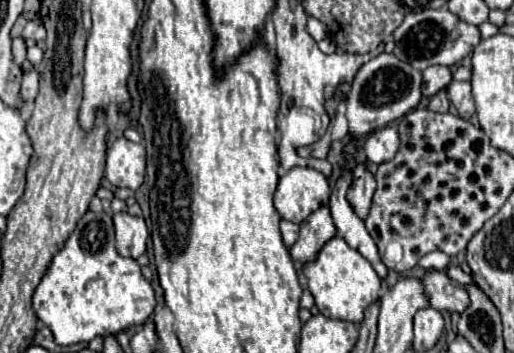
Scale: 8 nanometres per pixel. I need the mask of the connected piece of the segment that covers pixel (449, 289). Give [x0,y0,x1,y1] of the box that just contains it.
[421,271,471,313]

